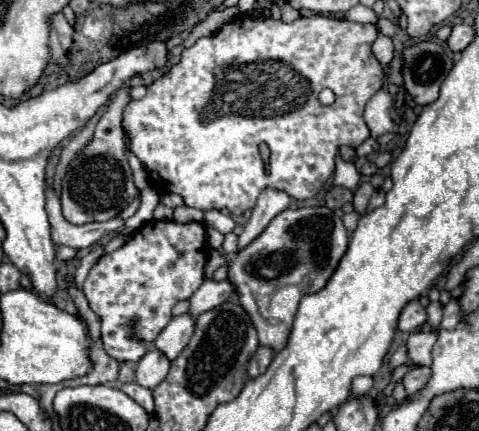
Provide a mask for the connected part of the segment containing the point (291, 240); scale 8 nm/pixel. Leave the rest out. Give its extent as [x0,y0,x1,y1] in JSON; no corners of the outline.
[228,208,348,352]

